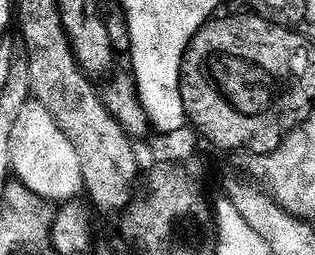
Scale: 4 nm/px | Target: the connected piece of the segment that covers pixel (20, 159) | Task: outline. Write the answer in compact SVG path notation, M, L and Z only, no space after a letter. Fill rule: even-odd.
M38 109L31 119L25 120L26 128L17 136L16 179L54 205L74 199L88 187L88 172L82 155L74 142L63 133L60 125L44 109Z

